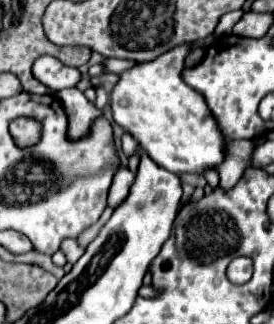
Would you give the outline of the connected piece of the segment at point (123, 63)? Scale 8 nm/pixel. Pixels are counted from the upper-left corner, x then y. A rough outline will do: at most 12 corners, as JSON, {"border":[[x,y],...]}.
{"border":[[107,60],[107,72],[127,72],[139,62],[127,60]]}

